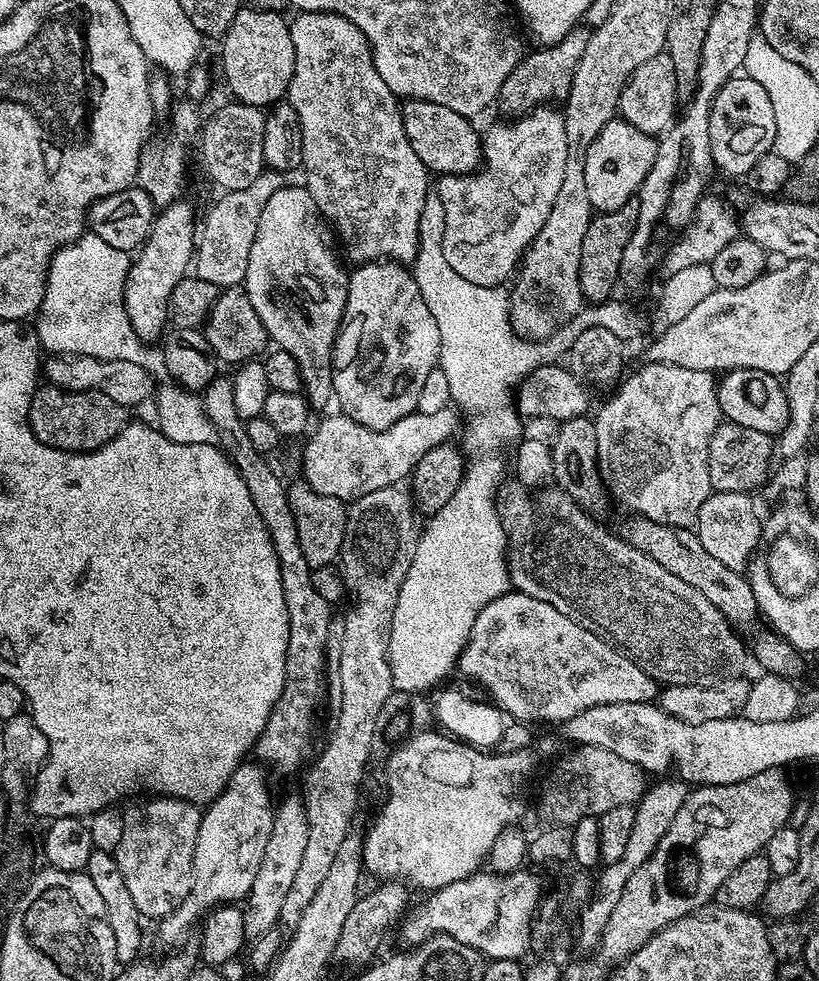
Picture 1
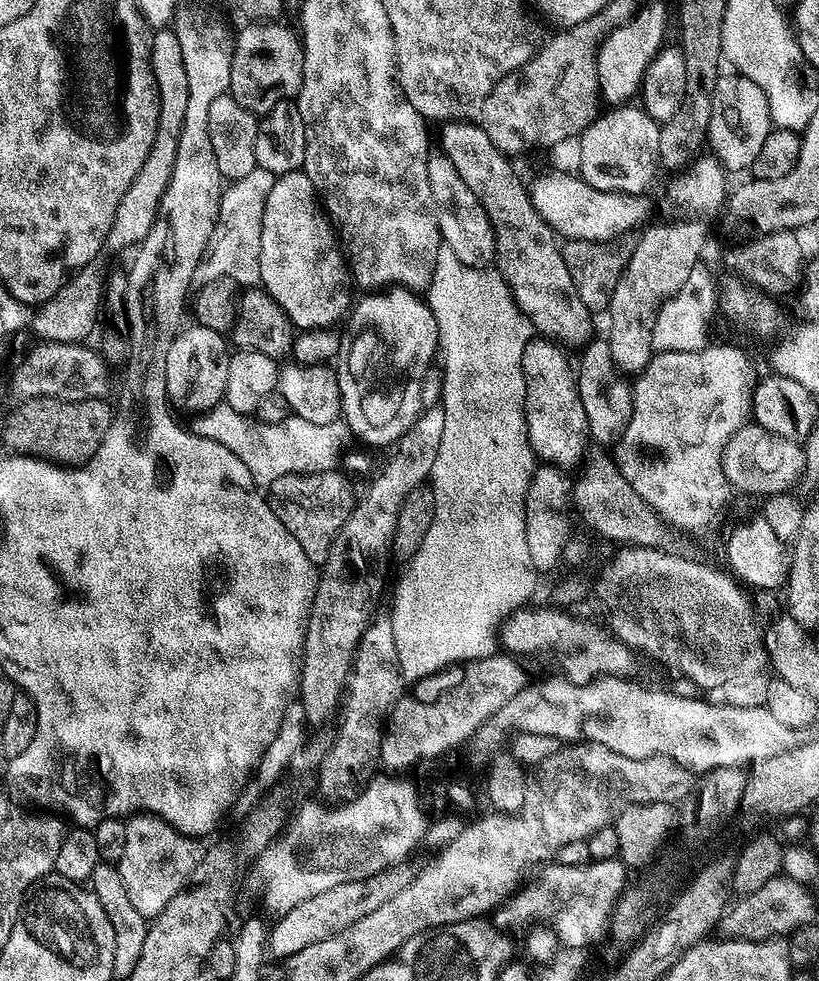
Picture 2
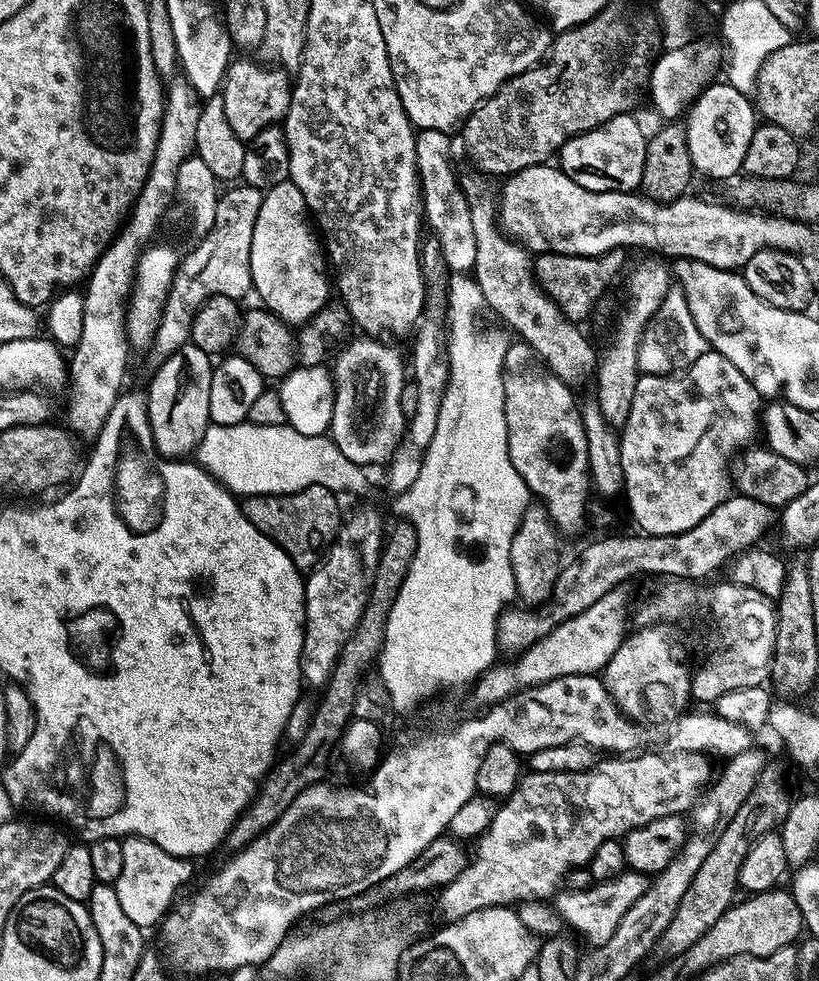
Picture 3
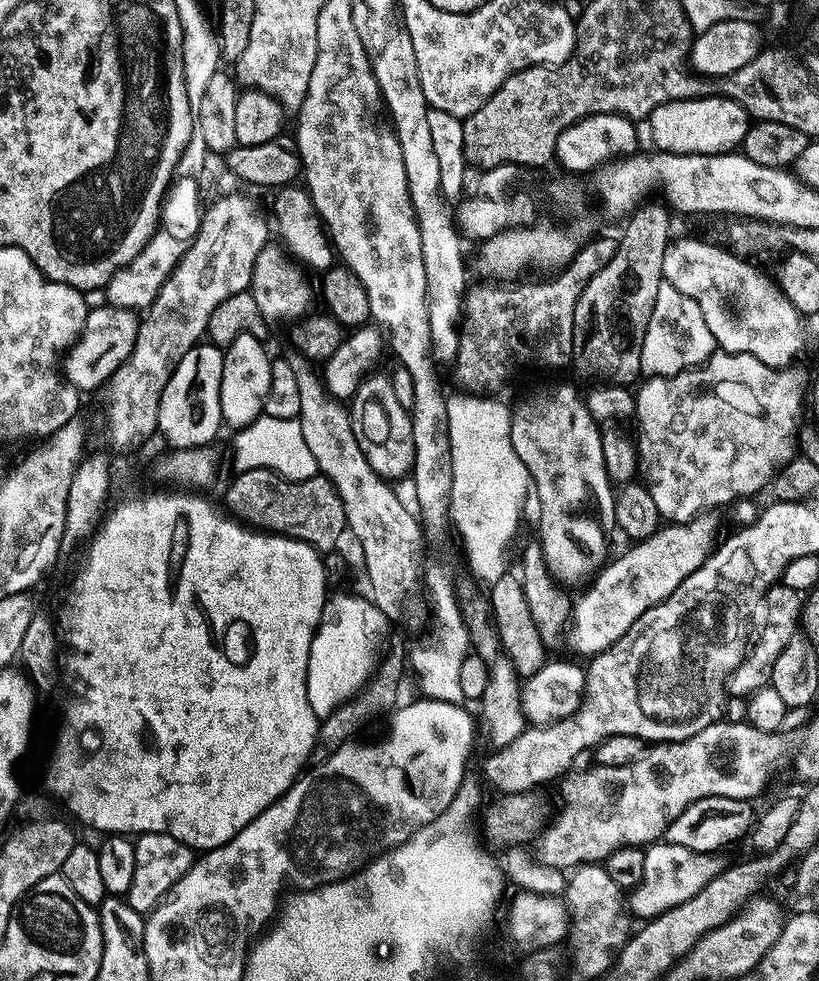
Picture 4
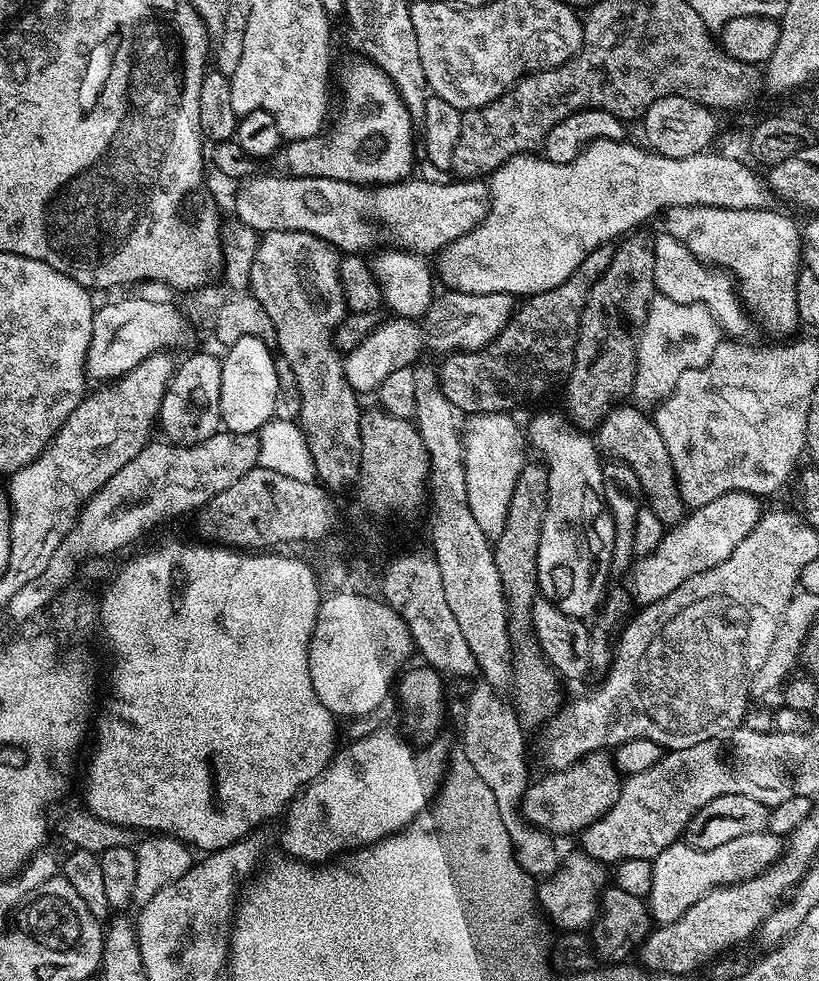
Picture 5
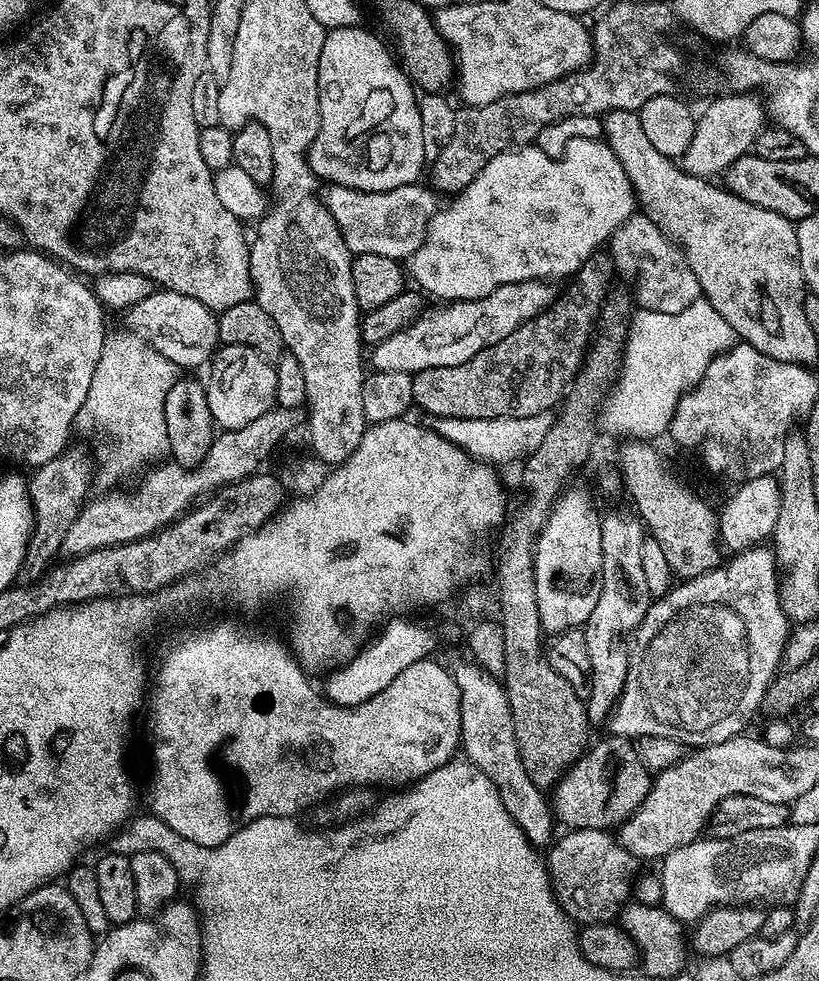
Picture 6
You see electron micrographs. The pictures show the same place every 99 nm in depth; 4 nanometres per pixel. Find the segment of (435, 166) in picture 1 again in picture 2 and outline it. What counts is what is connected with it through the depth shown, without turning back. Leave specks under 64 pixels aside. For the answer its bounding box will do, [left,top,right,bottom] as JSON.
[439,120,593,349]

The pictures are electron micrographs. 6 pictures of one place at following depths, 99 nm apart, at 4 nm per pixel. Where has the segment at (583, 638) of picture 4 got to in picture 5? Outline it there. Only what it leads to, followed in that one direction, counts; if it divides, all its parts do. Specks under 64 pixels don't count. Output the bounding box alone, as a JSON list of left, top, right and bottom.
[630,491,764,605]

